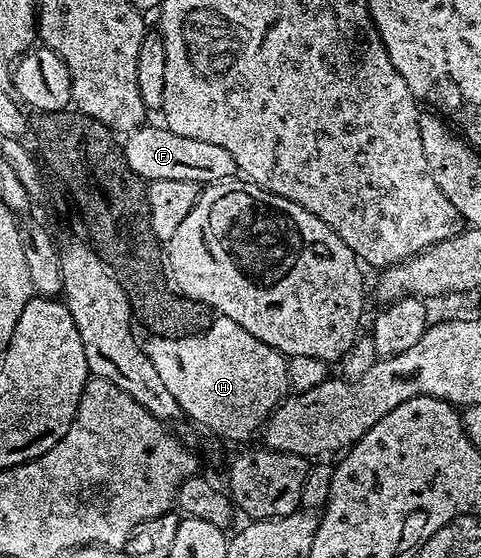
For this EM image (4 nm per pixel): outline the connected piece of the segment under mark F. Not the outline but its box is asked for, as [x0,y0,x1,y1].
[121,124,237,184]

